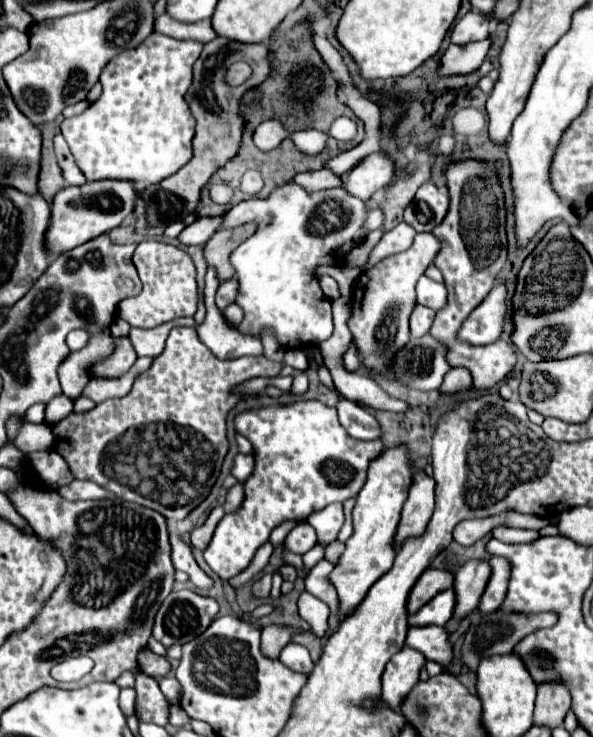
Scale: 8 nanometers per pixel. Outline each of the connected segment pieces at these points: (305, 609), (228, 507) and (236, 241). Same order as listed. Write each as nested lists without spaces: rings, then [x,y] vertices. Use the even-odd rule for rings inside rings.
[[[303,592],[299,596],[299,614],[303,620],[309,622],[311,632],[317,638],[323,638],[323,630],[329,628],[329,606],[321,602],[317,596]]]
[[[235,484],[229,492],[227,492],[227,500],[225,500],[225,514],[235,512],[243,502],[243,484]]]
[[[243,224],[237,228],[223,228],[213,234],[213,238],[205,244],[205,258],[207,264],[213,264],[219,280],[229,280],[235,276],[235,270],[229,262],[229,254],[255,232],[255,224]]]

